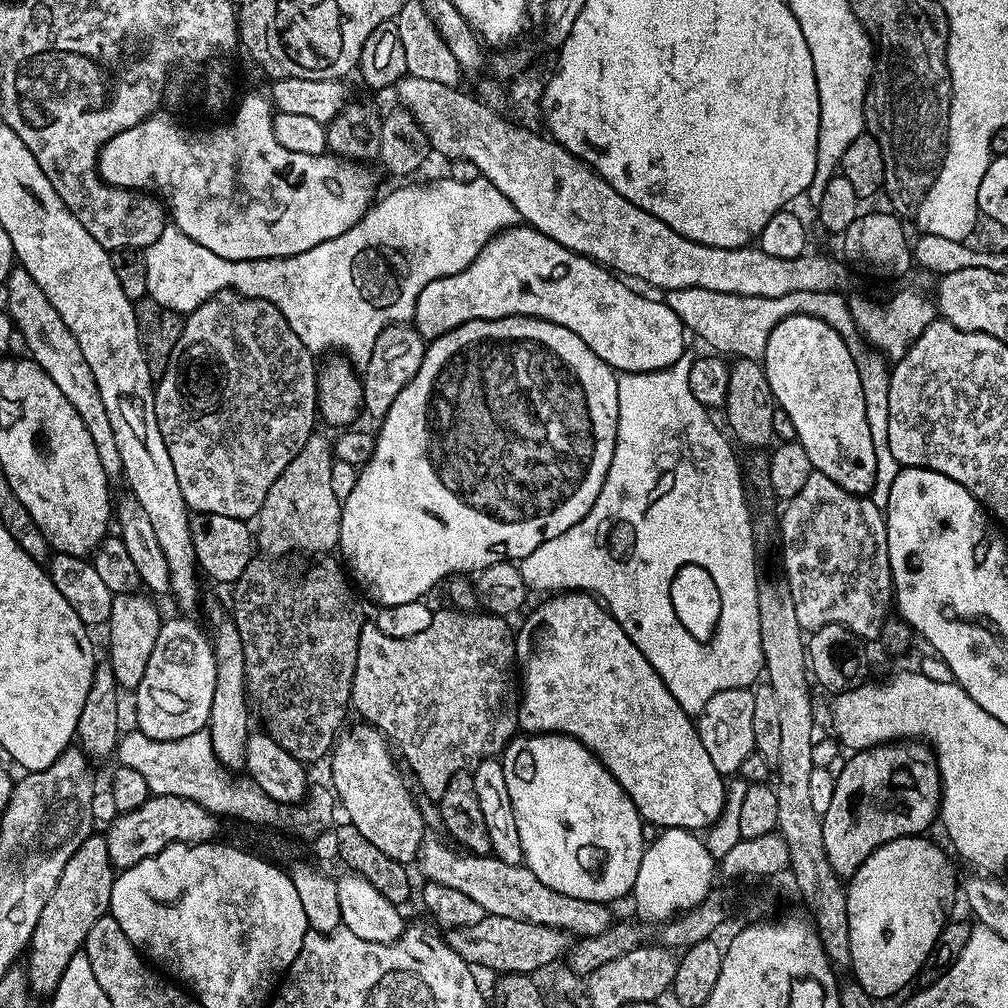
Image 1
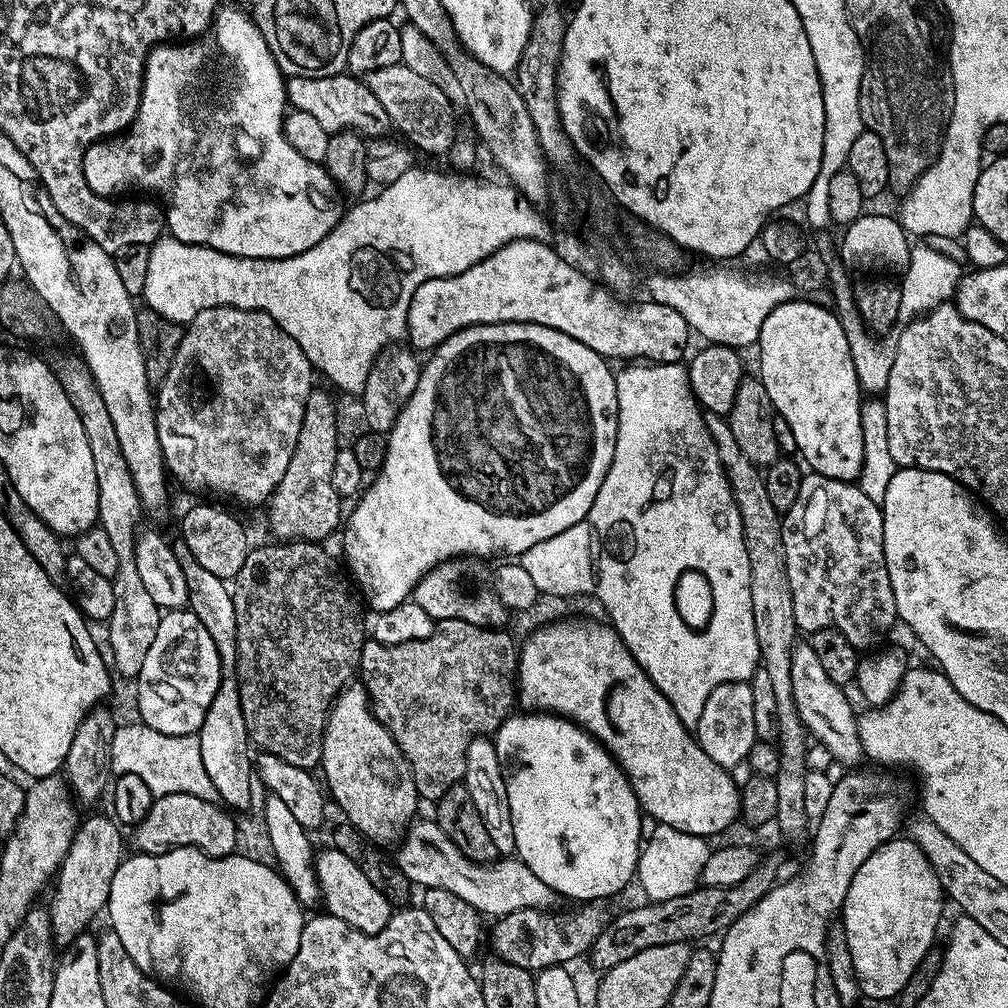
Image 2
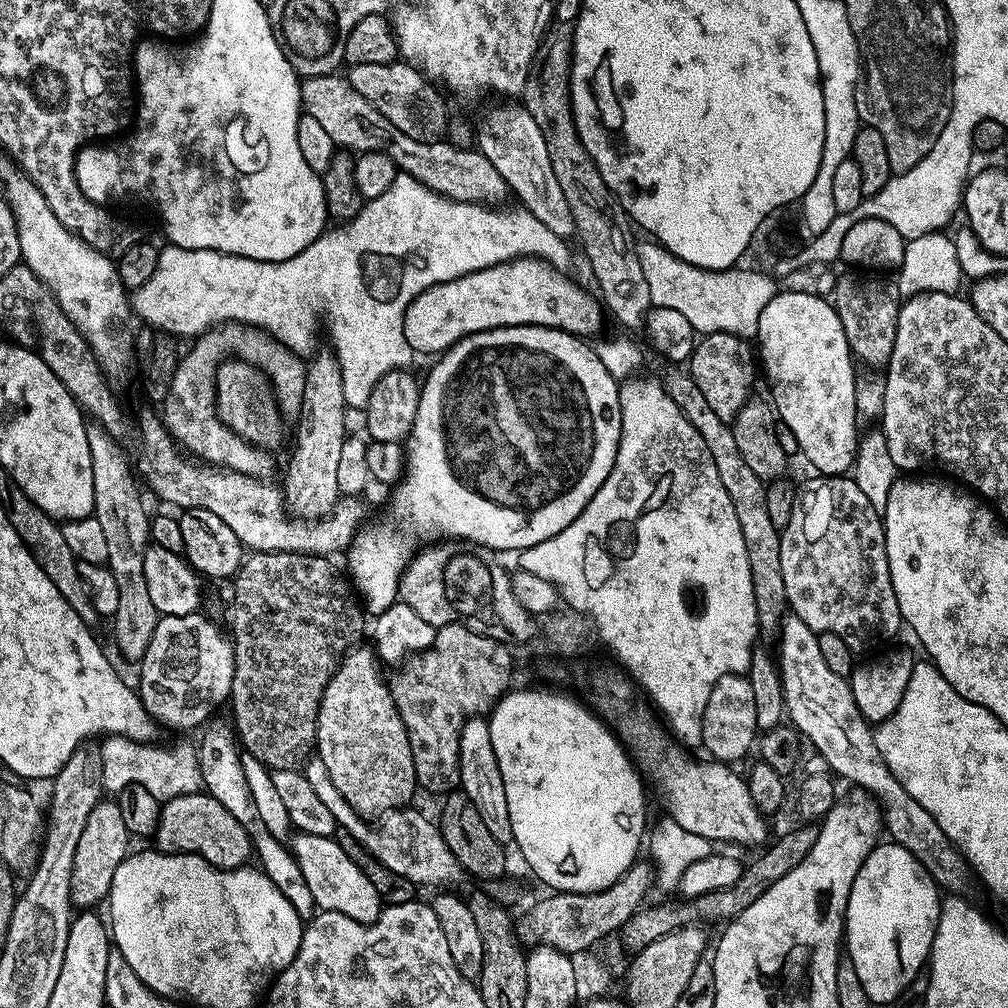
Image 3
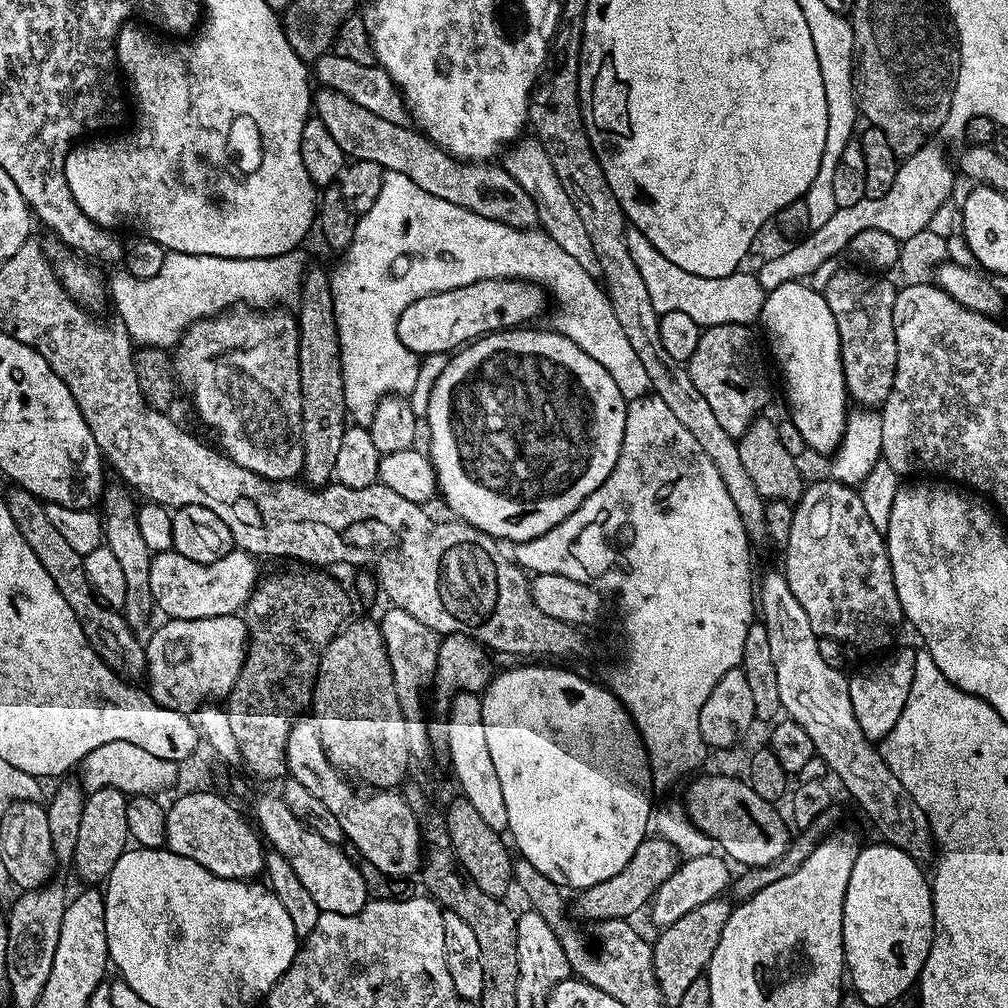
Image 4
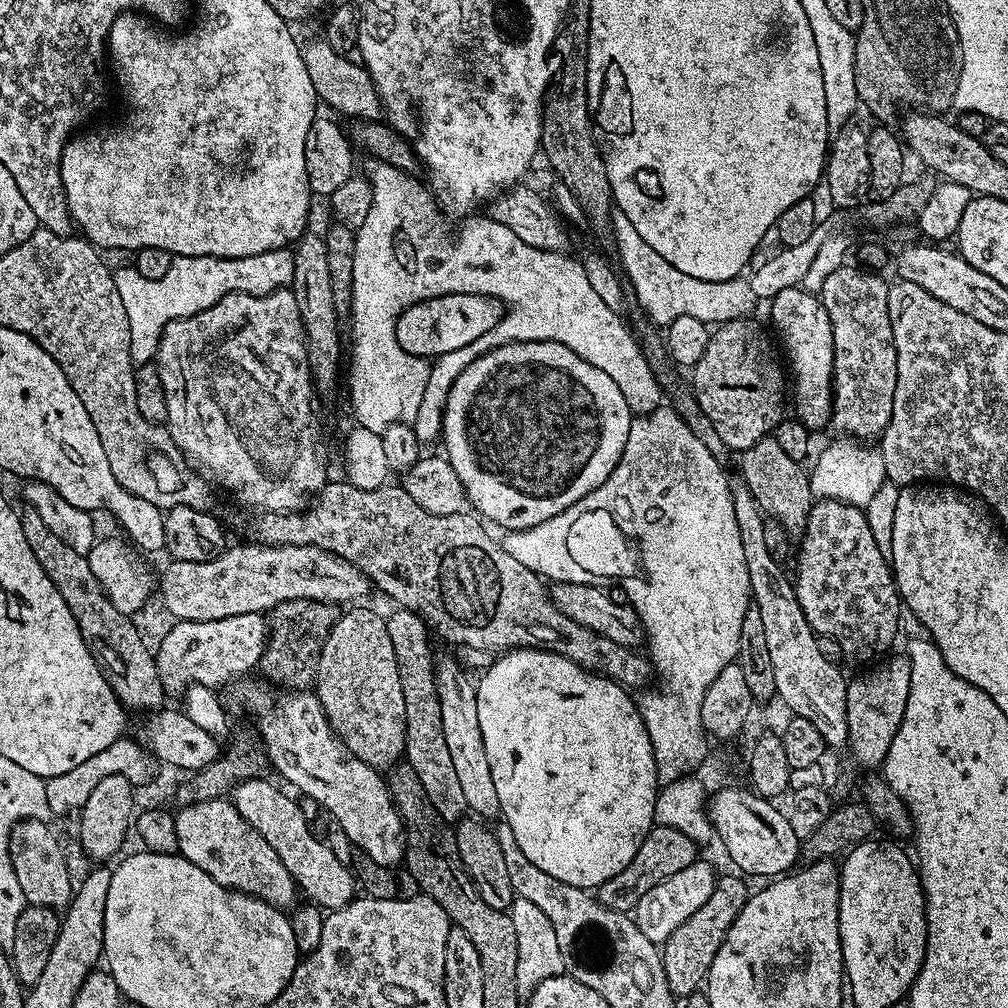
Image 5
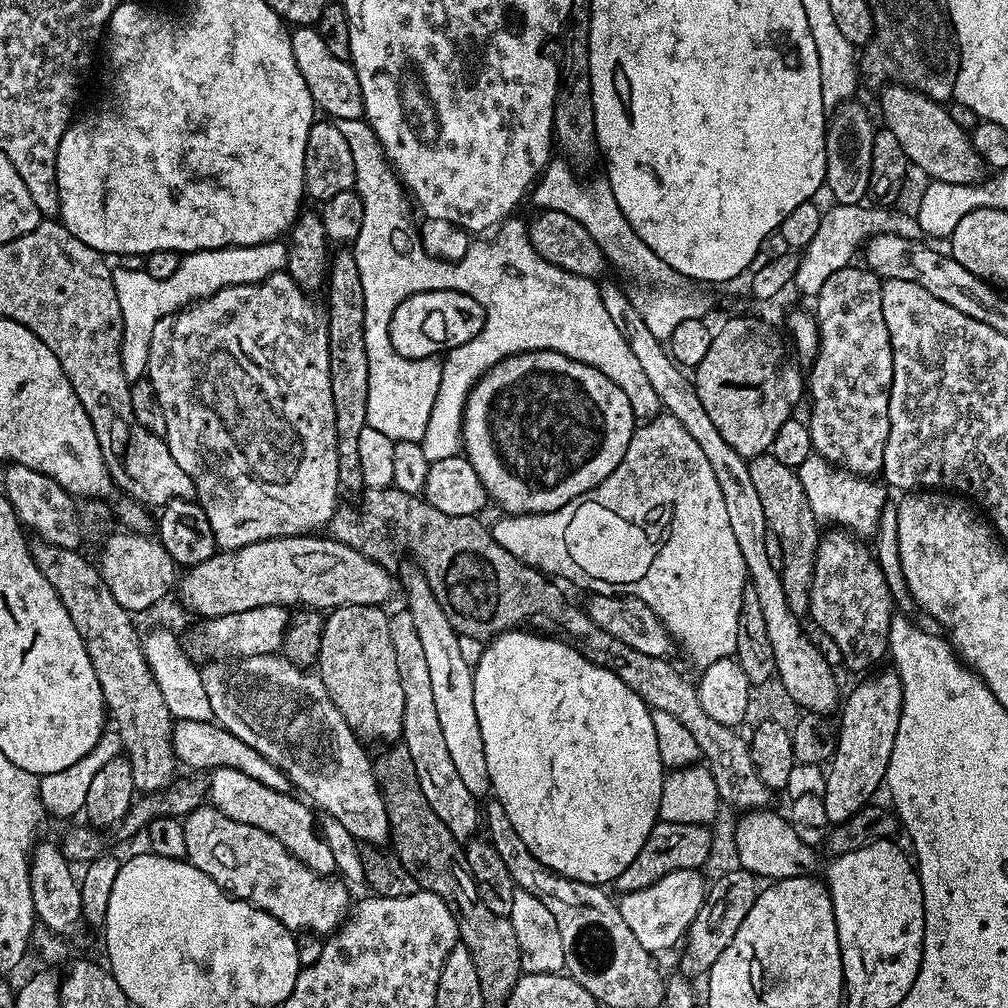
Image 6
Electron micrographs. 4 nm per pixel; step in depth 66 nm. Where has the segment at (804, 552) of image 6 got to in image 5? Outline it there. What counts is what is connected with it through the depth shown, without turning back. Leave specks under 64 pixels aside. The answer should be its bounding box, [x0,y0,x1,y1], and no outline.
[738,434,814,537]

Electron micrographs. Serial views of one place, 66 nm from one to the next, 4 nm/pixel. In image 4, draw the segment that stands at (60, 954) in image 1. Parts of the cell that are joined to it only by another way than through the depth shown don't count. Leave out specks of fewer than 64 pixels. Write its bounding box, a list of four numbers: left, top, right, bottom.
[72,788,129,886]

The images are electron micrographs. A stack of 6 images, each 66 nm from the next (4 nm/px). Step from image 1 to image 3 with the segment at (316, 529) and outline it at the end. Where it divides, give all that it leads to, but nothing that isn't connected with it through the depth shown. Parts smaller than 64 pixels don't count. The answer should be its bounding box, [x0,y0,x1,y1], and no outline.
[282,351,346,520]

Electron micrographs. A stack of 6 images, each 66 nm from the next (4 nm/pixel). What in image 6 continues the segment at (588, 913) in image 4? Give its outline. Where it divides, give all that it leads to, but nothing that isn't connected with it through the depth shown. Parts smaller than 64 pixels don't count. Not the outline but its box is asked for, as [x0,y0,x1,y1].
[614,820,712,894]

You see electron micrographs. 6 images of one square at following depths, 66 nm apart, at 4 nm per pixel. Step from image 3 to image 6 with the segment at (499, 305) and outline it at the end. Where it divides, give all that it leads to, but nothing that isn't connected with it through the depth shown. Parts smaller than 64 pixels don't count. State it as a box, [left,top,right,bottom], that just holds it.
[389,290,484,359]

